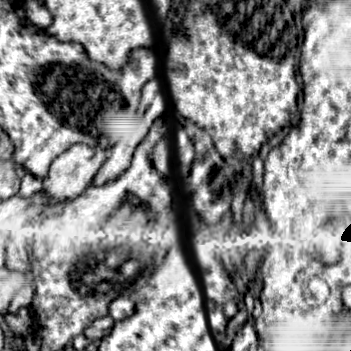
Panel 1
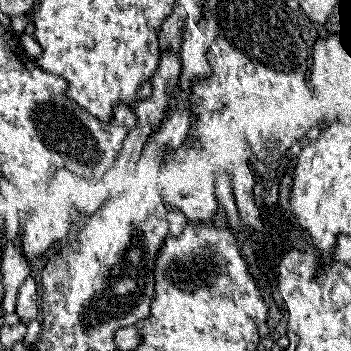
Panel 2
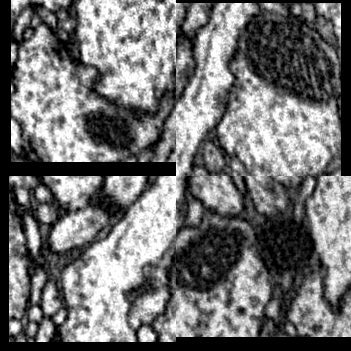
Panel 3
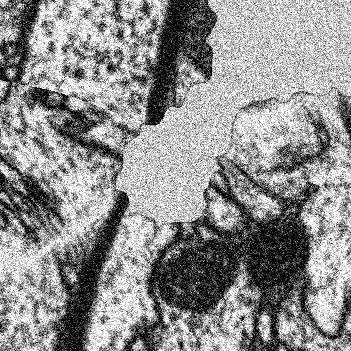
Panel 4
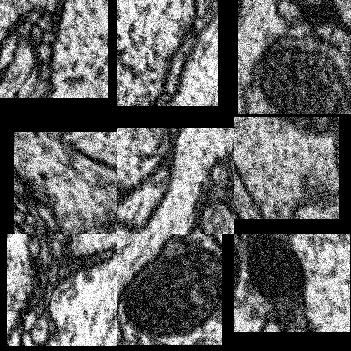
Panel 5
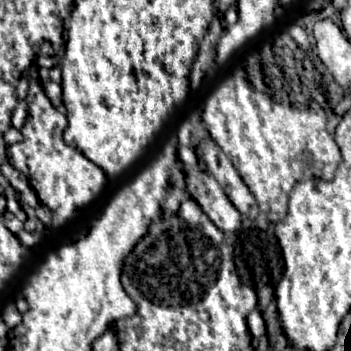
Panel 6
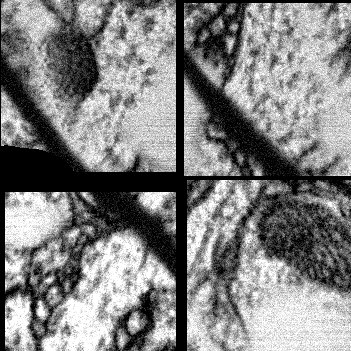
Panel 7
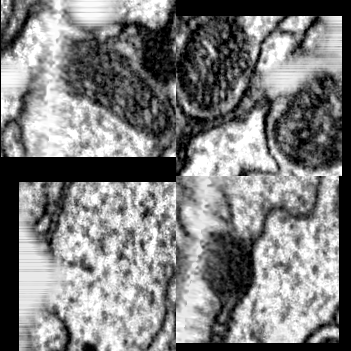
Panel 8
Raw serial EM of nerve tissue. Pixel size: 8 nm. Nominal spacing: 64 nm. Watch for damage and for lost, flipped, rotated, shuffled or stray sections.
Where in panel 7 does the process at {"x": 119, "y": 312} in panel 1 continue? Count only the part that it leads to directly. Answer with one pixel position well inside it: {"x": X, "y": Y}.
{"x": 136, "y": 322}

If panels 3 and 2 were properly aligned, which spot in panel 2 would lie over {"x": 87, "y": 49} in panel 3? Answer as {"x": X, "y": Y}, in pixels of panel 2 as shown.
{"x": 43, "y": 56}

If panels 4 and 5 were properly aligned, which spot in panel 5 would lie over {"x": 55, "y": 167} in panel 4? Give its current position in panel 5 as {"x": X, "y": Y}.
{"x": 57, "y": 172}

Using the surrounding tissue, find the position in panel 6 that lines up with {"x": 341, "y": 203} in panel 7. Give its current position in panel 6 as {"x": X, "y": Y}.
{"x": 301, "y": 31}

